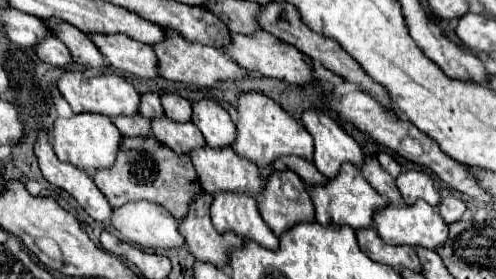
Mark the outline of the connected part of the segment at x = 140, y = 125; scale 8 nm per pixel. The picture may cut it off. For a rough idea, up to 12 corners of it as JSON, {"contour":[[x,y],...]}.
{"contour":[[118,116],[112,120],[122,136],[150,138],[150,120]]}

